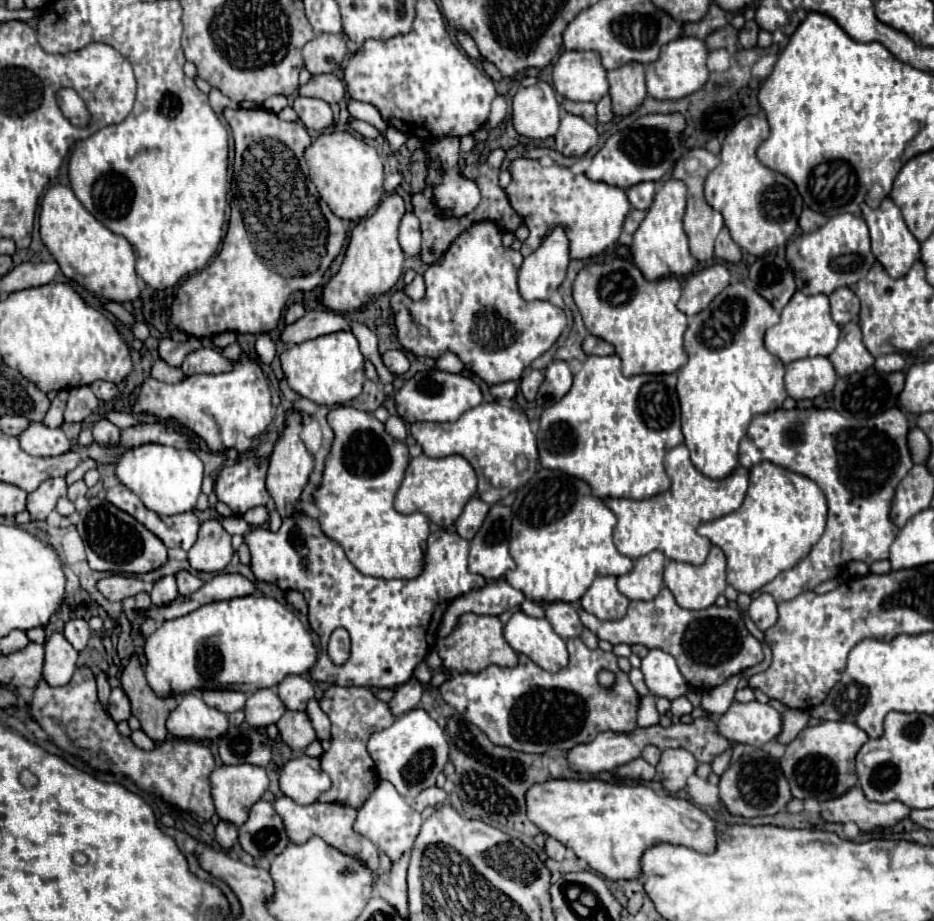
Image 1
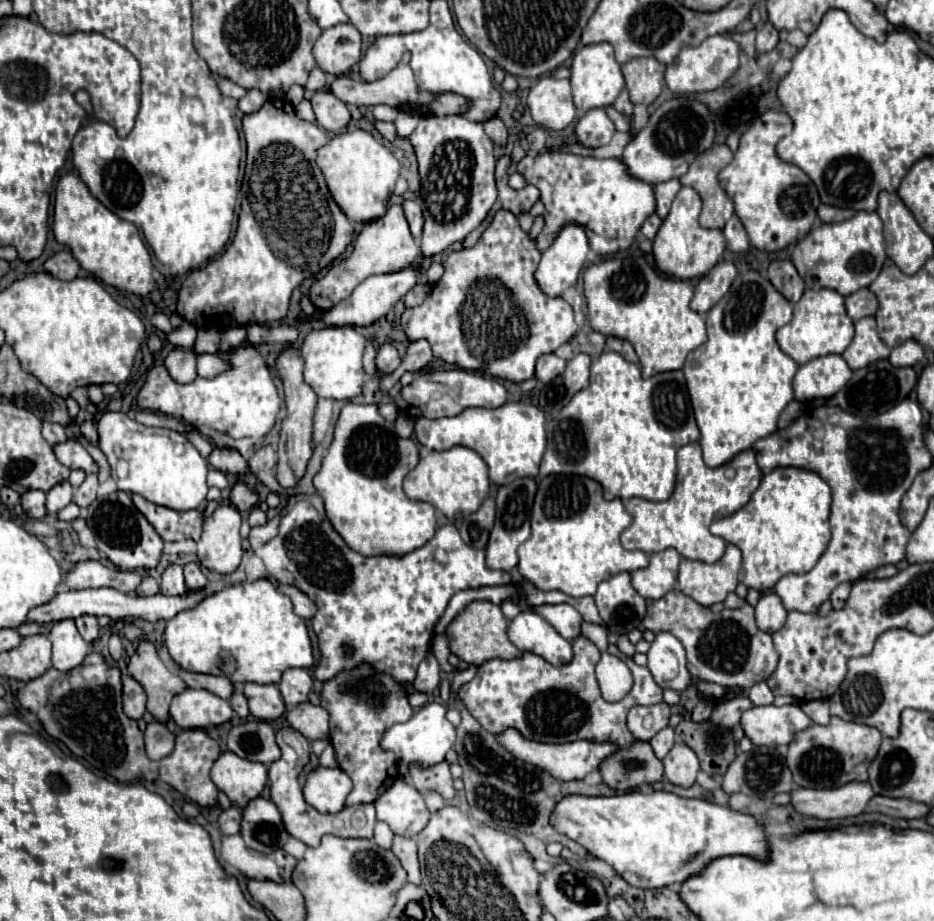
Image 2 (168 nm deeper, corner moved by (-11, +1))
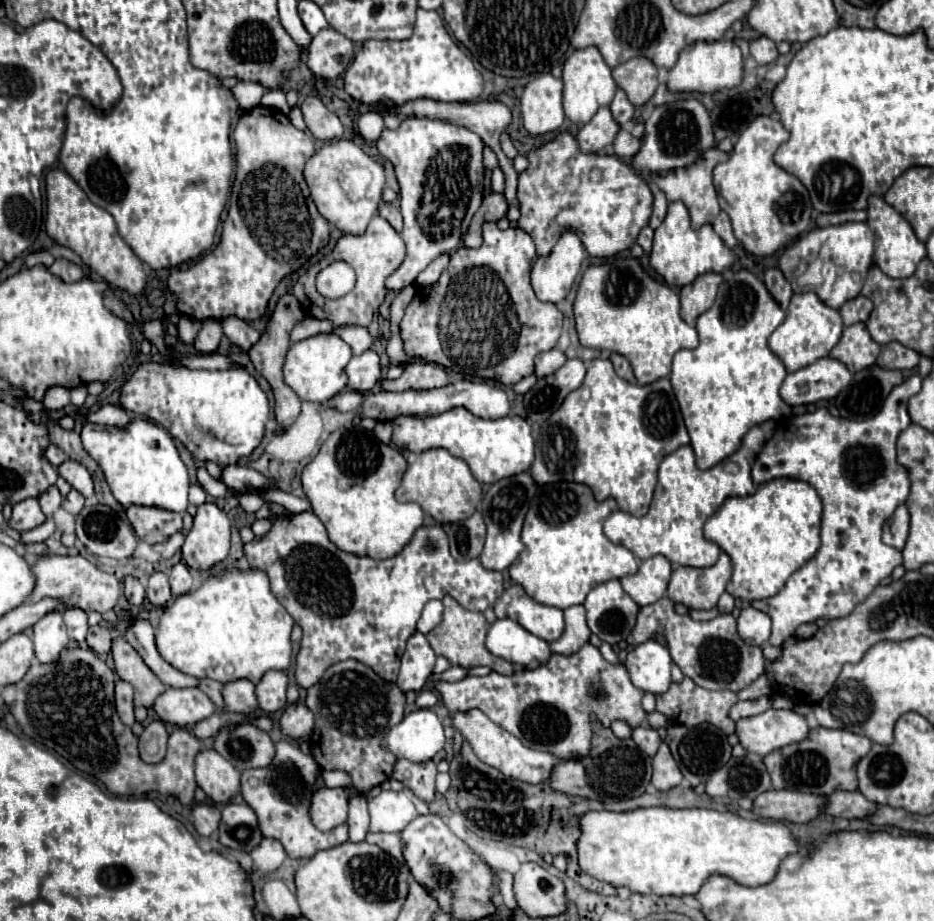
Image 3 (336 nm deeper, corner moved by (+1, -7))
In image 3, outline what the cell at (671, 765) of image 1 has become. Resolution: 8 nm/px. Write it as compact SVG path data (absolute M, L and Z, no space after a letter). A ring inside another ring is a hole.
M663 743L657 751L657 755L653 757L653 779L651 779L651 783L657 789L667 791L667 789L681 785L681 781L683 781L683 775L679 771L679 765L675 763L669 747Z

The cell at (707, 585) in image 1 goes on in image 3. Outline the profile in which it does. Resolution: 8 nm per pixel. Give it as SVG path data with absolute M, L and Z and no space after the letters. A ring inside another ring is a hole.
M721 553L719 561L705 569L675 567L669 581L669 599L689 609L711 609L717 605L727 581L731 579L731 559Z

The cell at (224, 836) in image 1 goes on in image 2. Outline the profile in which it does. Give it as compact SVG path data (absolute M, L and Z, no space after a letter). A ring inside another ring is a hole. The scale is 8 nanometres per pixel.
M229 807L229 809L221 811L217 823L219 823L219 829L221 829L223 835L235 835L235 833L239 833L241 809L237 809L237 807Z

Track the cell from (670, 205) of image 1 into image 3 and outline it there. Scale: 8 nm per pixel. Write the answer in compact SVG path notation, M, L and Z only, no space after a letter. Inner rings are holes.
M681 201L669 203L667 217L655 229L653 249L649 255L649 265L667 281L669 287L683 287L697 279L697 275L715 271L721 273L733 263L733 251L723 245L721 237L713 231L711 225L703 225L693 231L689 225L689 211Z

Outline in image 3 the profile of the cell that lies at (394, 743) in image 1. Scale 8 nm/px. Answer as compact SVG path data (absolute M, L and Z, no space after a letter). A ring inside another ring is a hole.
M417 709L395 725L387 737L385 747L395 755L413 763L431 761L445 745L445 735L439 717L431 709Z

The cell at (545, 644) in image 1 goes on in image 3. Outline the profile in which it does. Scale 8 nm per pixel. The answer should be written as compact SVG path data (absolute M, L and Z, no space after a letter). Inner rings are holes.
M497 619L489 627L487 649L523 669L537 669L551 657L549 643L529 633L513 619Z

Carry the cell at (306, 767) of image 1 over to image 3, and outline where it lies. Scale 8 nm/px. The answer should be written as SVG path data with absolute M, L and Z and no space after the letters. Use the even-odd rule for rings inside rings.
M341 787L317 789L311 797L309 817L319 831L329 831L347 819L347 795Z

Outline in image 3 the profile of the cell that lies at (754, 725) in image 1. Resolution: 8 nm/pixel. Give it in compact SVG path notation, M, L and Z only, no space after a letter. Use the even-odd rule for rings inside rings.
M767 709L761 715L739 719L735 733L747 753L765 757L773 749L805 739L807 731L803 715L787 709Z

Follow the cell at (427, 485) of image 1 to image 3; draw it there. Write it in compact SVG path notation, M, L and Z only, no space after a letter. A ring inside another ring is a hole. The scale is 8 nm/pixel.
M429 449L417 455L417 461L407 467L403 481L395 491L399 501L419 503L421 509L437 523L455 523L471 517L477 509L477 503L481 501L481 495L483 489L473 477L469 465L459 457L453 457L447 449Z

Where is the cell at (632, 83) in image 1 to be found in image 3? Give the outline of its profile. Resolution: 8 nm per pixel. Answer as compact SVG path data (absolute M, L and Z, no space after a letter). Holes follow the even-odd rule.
M643 57L629 59L613 69L613 79L619 89L627 93L627 99L641 107L651 99L651 95L657 89L657 67Z

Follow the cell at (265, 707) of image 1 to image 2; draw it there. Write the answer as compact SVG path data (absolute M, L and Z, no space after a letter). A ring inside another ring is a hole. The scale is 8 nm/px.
M245 683L243 693L249 703L249 711L255 719L273 721L283 715L285 703L279 693L277 685L259 685L259 683Z

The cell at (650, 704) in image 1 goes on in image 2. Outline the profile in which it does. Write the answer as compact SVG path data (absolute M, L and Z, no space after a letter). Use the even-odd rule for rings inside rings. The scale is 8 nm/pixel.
M657 703L649 707L633 707L627 715L627 727L635 739L649 741L655 733L665 729L669 725L669 705L667 703Z

